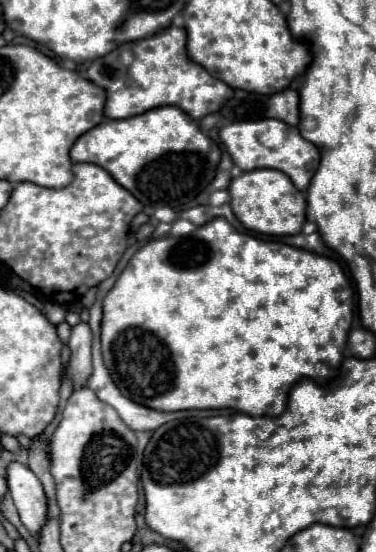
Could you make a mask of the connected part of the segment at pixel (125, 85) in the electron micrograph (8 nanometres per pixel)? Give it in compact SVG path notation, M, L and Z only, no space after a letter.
M171 25L153 37L125 43L109 55L95 59L85 75L89 81L107 91L105 117L127 119L161 105L177 105L195 121L219 111L233 97L233 89L213 77L205 67L191 61L185 43L185 29Z

